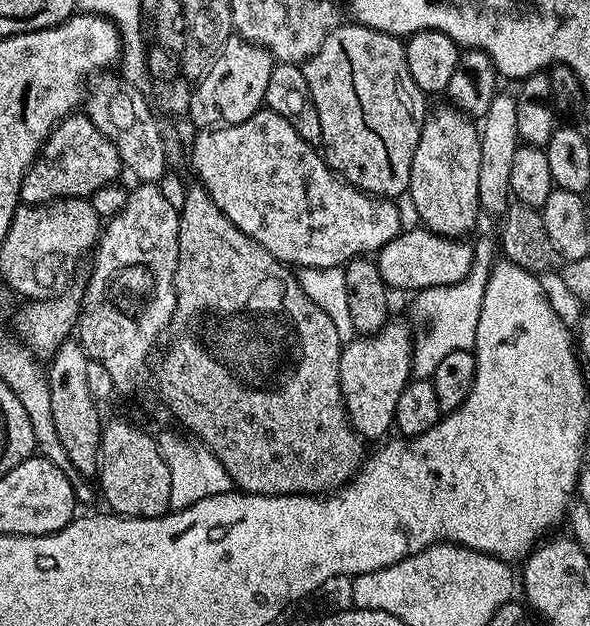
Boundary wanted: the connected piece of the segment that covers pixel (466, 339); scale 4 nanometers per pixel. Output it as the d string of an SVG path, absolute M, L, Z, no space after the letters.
M481 237L473 245L473 264L469 266L469 274L450 285L432 285L430 289L422 289L413 301L413 313L425 324L417 345L412 346L412 376L417 379L432 378L435 367L451 351L472 350L475 343L475 331L479 327L479 311L483 307L483 291L487 291L487 279L491 262L494 260L495 245L487 238Z

